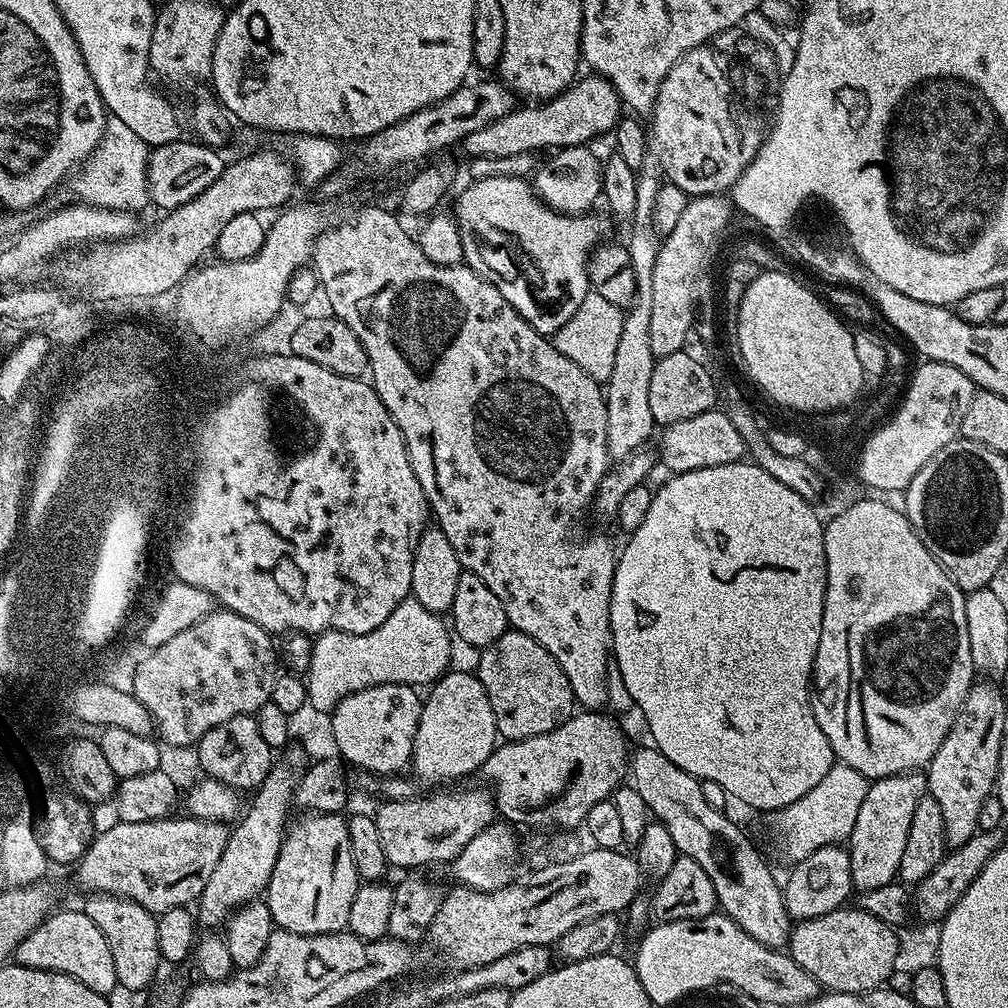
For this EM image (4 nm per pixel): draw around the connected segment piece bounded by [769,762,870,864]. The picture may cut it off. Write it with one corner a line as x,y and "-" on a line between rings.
833,763
826,777
813,790
771,815
770,832
777,852
790,864
795,864
804,861
822,846
845,843
853,832
869,783
868,777
853,767

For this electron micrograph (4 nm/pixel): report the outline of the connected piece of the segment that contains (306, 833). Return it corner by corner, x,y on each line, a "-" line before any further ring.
308,812
301,820
293,819
281,842
273,873
266,889
266,903
276,928
285,928
294,934
330,934
348,927
350,902
362,883
356,873
354,858
348,841
348,822
334,812

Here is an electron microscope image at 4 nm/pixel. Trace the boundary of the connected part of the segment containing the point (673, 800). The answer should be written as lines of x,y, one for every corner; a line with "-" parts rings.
647,747
631,753
631,787
642,794
653,817
670,830
677,853
694,858
694,862
710,874
719,911
746,930
750,938
762,942
767,948
783,949
790,935
790,917
784,905
781,881
776,881
767,862
748,841
747,834
727,816
729,813
706,802
700,781
674,766
674,762
655,747

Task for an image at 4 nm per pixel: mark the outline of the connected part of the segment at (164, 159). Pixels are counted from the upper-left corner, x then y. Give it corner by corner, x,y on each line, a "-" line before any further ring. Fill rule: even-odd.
181,138
152,148
148,153
148,198
161,210
171,210
197,198
225,168
226,160
219,156
217,149
189,140

